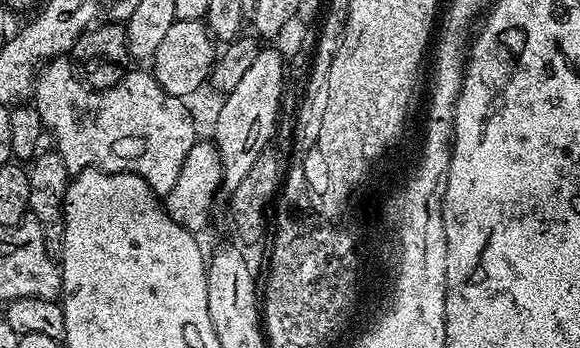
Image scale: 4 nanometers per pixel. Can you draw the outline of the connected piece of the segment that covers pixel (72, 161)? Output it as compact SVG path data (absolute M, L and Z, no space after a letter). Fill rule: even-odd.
M66 56L57 57L38 70L33 108L37 115L41 115L44 130L55 140L54 148L61 159L65 159L68 174L77 174L82 169L100 169L103 173L135 173L149 183L156 195L166 195L173 183L177 183L181 163L185 163L185 155L189 155L197 140L195 117L184 98L169 95L169 91L157 83L154 72L131 72L124 72L123 80L113 87L93 89L80 80L76 66Z

